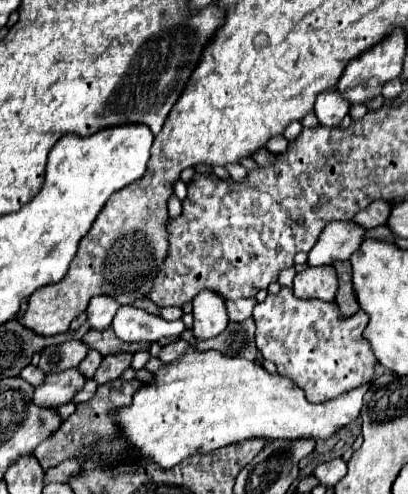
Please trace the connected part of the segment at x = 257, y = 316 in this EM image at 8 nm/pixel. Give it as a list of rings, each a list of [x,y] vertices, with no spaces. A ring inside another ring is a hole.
[[[281,287],[279,293],[267,295],[263,303],[257,303],[253,319],[257,325],[257,349],[277,365],[279,375],[303,389],[309,403],[325,403],[359,385],[371,383],[377,359],[371,343],[363,337],[369,323],[367,313],[357,311],[351,317],[343,317],[335,301],[299,299],[291,289]]]

